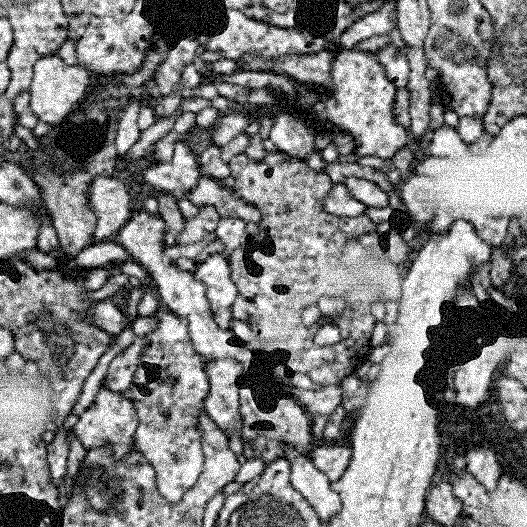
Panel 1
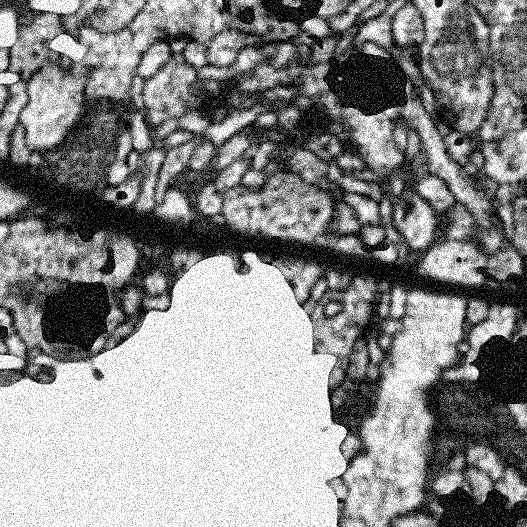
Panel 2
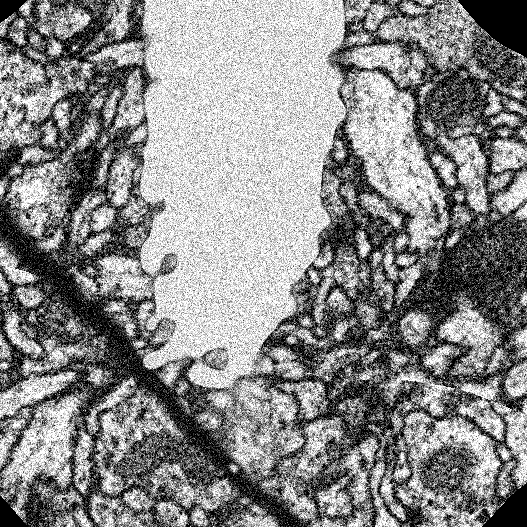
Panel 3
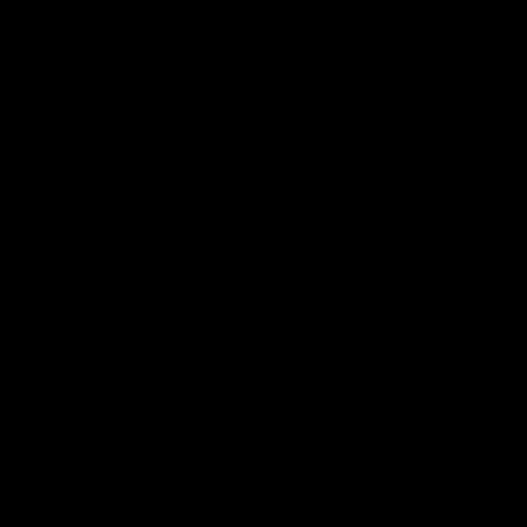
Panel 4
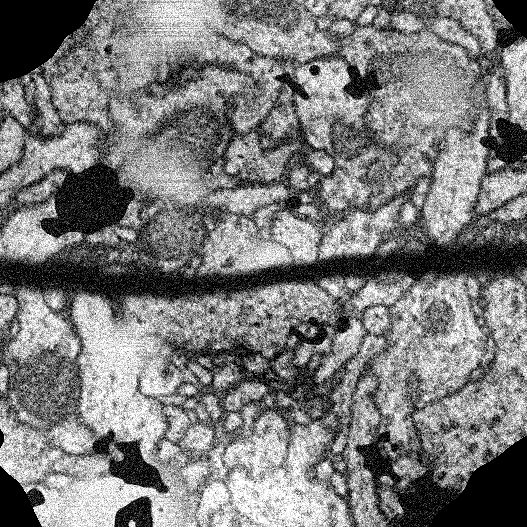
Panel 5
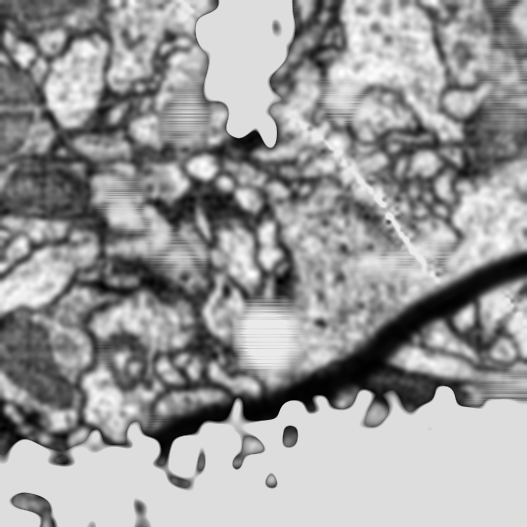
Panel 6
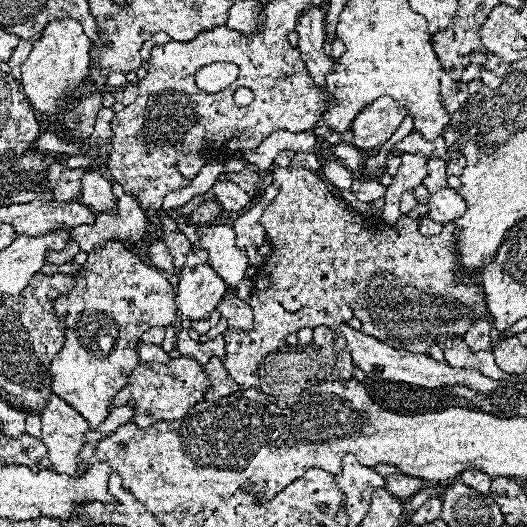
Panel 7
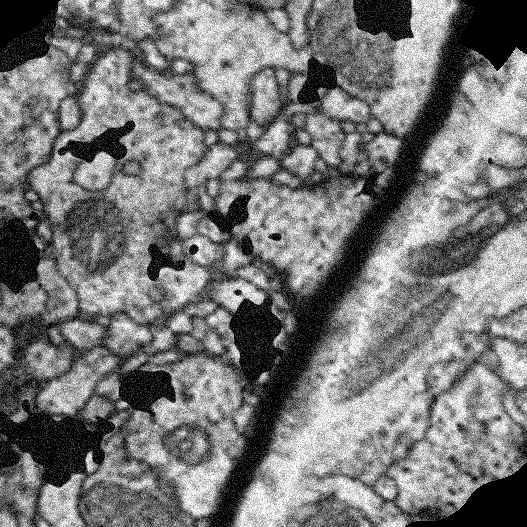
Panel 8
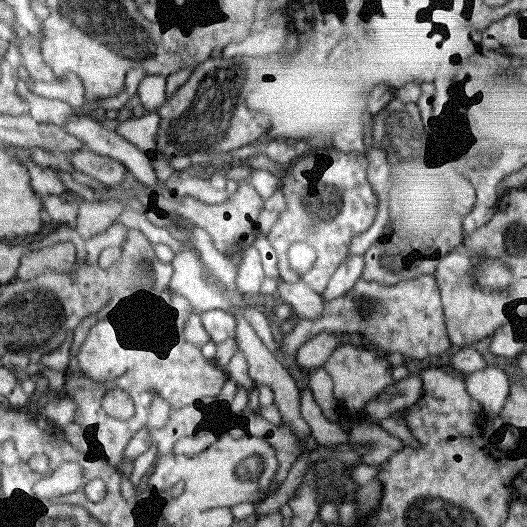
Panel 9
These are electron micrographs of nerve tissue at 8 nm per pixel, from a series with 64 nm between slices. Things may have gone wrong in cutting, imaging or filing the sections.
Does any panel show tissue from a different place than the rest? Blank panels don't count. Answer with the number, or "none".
9

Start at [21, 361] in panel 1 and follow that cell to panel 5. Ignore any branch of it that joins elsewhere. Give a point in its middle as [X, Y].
[406, 22]

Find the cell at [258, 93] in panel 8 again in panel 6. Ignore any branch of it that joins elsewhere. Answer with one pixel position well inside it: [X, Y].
[380, 111]

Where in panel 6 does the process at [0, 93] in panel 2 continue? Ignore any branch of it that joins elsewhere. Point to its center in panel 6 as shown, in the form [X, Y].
[40, 70]

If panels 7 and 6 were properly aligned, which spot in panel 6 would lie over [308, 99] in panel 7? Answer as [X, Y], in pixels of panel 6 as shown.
[310, 85]

